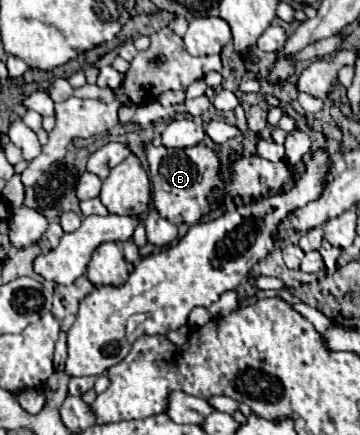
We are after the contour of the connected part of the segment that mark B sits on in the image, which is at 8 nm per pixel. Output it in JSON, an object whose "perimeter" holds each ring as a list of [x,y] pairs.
{"perimeter":[[[204,144],[192,148],[166,148],[166,146],[144,146],[148,166],[150,166],[150,182],[152,182],[152,198],[156,210],[162,218],[170,220],[172,224],[196,224],[204,214],[208,214],[214,204],[210,202],[208,194],[214,186],[222,186],[220,180],[220,158],[214,150]]]}

